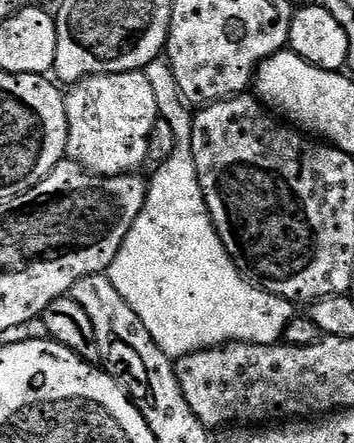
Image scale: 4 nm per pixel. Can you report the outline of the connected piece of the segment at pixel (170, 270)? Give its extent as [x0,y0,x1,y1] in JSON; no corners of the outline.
[107,59,294,358]

